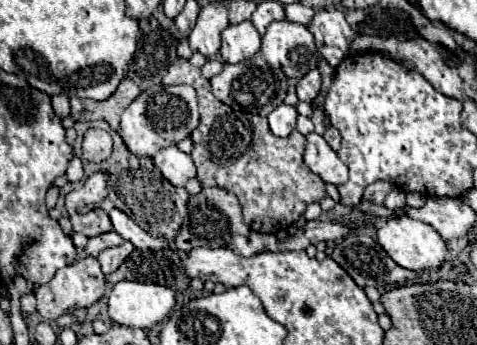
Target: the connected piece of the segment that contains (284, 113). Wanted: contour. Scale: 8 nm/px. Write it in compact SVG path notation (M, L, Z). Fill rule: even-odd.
M278 105L270 115L268 115L268 121L270 121L270 129L274 135L278 137L288 137L294 129L296 129L296 109L290 107L290 105Z

